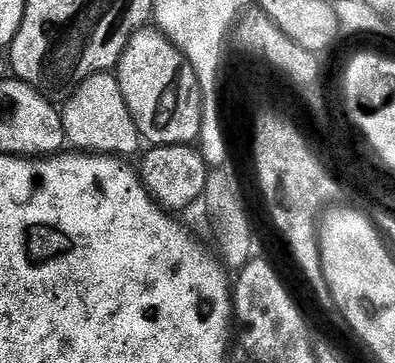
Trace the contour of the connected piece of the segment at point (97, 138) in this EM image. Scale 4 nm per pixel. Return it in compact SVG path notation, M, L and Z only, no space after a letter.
M113 73L88 76L88 80L73 87L70 96L66 107L61 107L60 113L67 143L75 151L126 156L126 153L140 142L136 120L132 120L132 112L128 112L124 92L120 92L120 84Z

